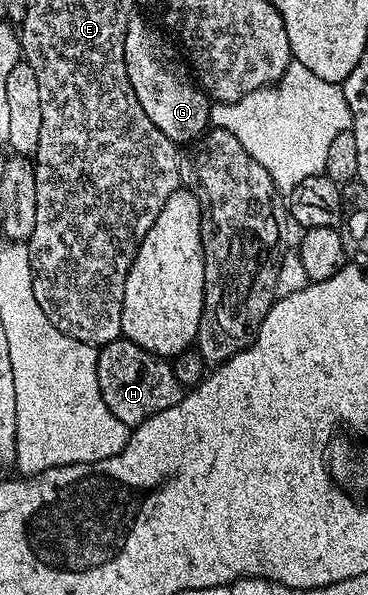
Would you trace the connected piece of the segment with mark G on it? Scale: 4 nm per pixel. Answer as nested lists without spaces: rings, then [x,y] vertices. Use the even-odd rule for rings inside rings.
[[[133,17],[128,20],[126,29],[126,73],[130,77],[130,85],[134,85],[134,93],[146,109],[146,117],[170,137],[178,145],[188,145],[200,138],[209,130],[210,100],[195,82],[190,81],[190,71],[176,60],[176,51],[164,40],[163,30],[155,31],[147,18]]]

